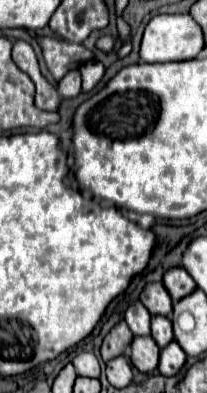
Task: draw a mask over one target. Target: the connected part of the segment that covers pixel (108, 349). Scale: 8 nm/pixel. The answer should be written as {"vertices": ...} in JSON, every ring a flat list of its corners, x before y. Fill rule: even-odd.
{"vertices":[[125,322,117,324,103,340,101,344,101,356,105,362,117,358,117,356,123,356,127,346,133,342,133,332,127,328]]}

